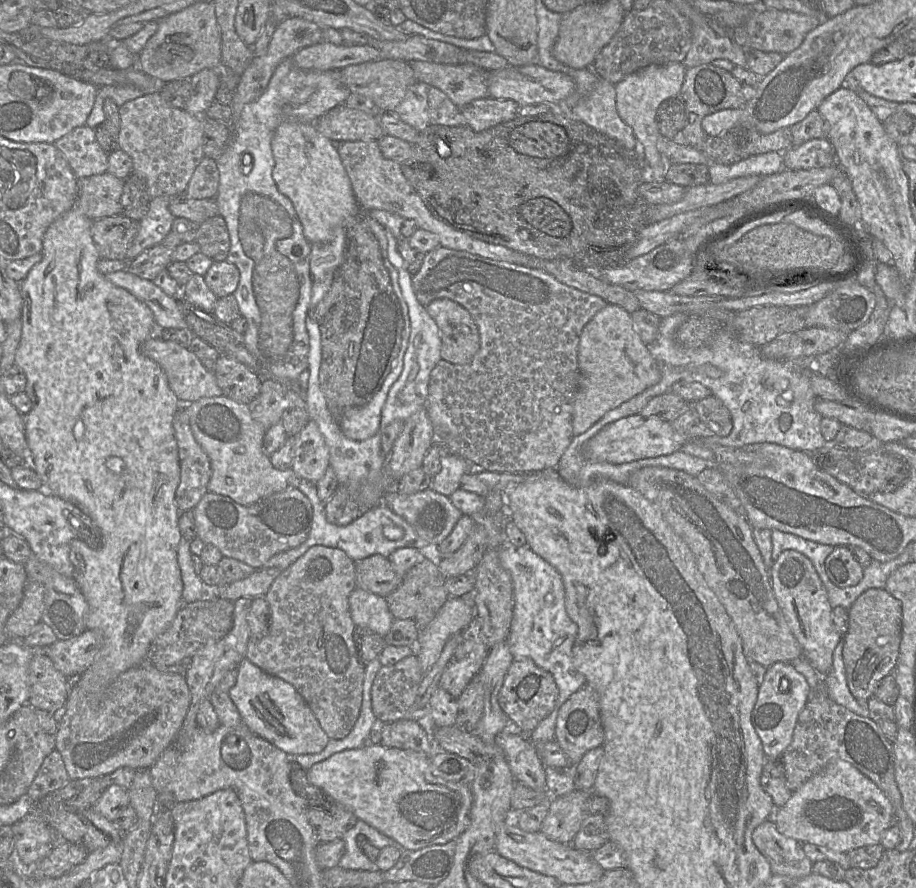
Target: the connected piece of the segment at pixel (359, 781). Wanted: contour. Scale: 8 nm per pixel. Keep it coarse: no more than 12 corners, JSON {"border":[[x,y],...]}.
{"border":[[366,743],[311,784],[402,850],[456,839],[470,785]]}

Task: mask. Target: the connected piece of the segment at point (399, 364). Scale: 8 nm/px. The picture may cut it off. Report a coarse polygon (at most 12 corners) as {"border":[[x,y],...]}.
{"border":[[408,340],[379,392],[350,408],[339,425],[347,438],[363,441],[380,432],[382,409],[403,370]]}

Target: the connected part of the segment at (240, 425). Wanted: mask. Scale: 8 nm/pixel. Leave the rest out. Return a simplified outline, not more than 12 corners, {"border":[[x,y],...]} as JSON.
{"border":[[247,404],[182,405],[208,492],[250,506],[302,480],[263,451]]}

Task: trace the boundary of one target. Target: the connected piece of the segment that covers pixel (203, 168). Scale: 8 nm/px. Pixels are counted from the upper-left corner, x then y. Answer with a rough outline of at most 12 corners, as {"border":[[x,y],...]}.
{"border":[[204,157],[185,191],[192,199],[215,198],[219,171]]}

